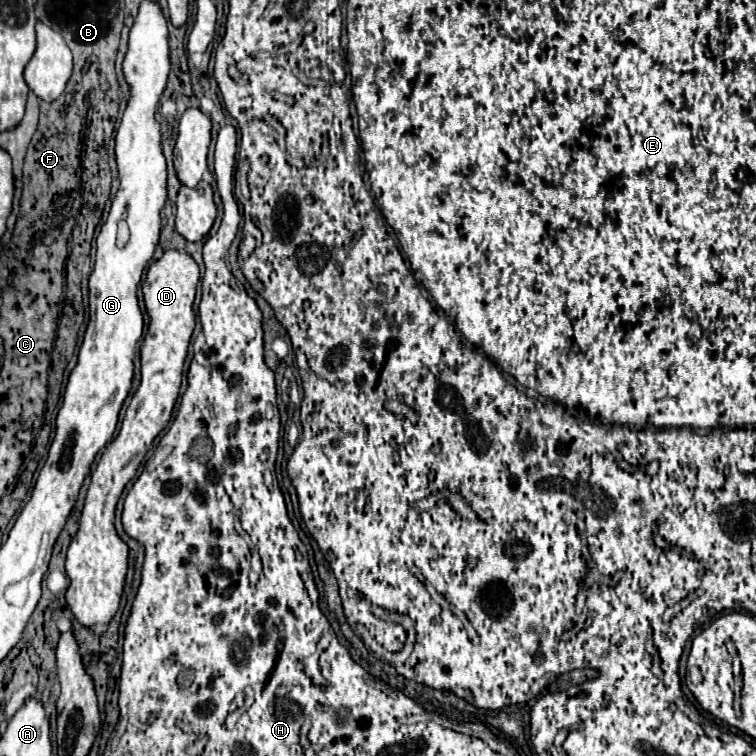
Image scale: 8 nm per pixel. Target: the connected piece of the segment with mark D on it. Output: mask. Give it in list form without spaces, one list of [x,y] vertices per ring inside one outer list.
[[[166,250],[162,258],[148,268],[146,274],[142,294],[150,324],[140,348],[140,386],[126,408],[118,436],[106,446],[102,458],[96,464],[86,494],[80,528],[70,542],[66,556],[66,574],[70,578],[66,602],[76,620],[84,626],[106,626],[120,606],[128,566],[128,546],[116,534],[114,510],[124,486],[134,478],[154,438],[166,428],[172,416],[172,408],[180,392],[182,366],[186,360],[190,336],[196,326],[192,302],[198,280],[198,264],[190,254],[180,250]]]

